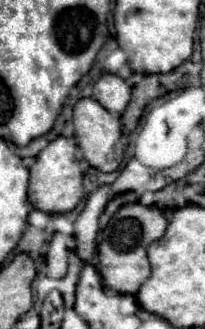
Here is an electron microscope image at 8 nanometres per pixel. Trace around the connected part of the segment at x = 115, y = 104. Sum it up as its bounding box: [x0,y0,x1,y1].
[94,74,130,112]

